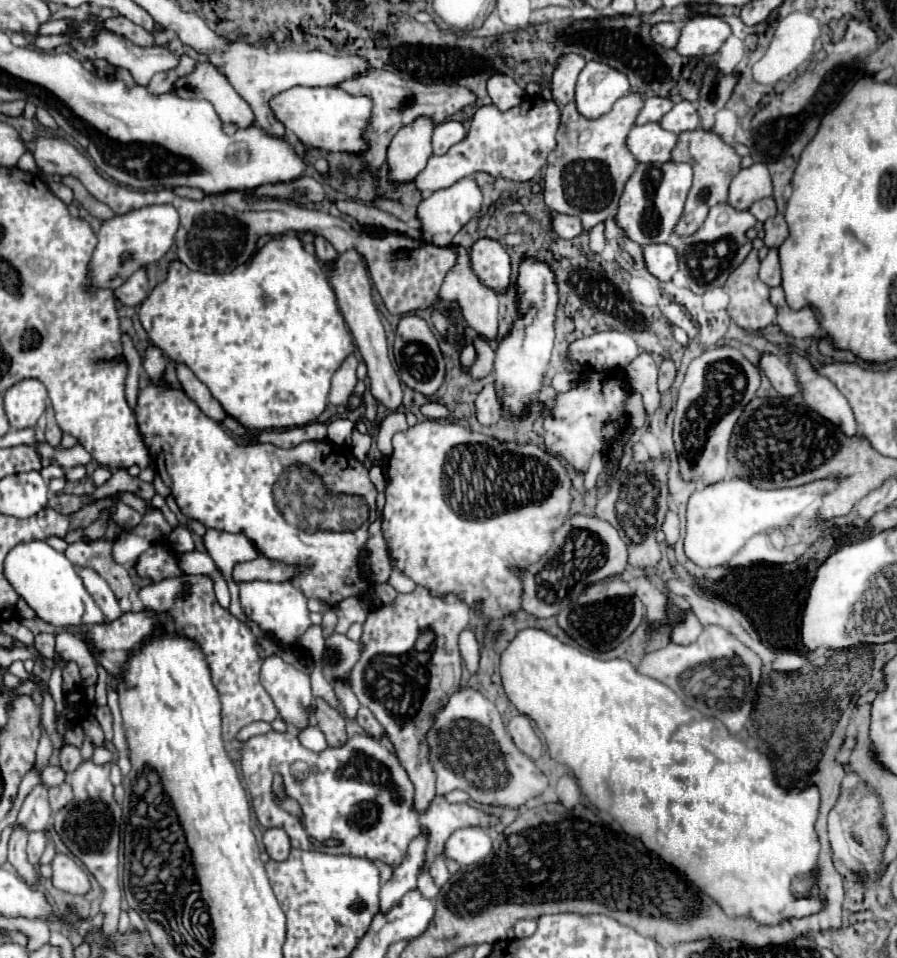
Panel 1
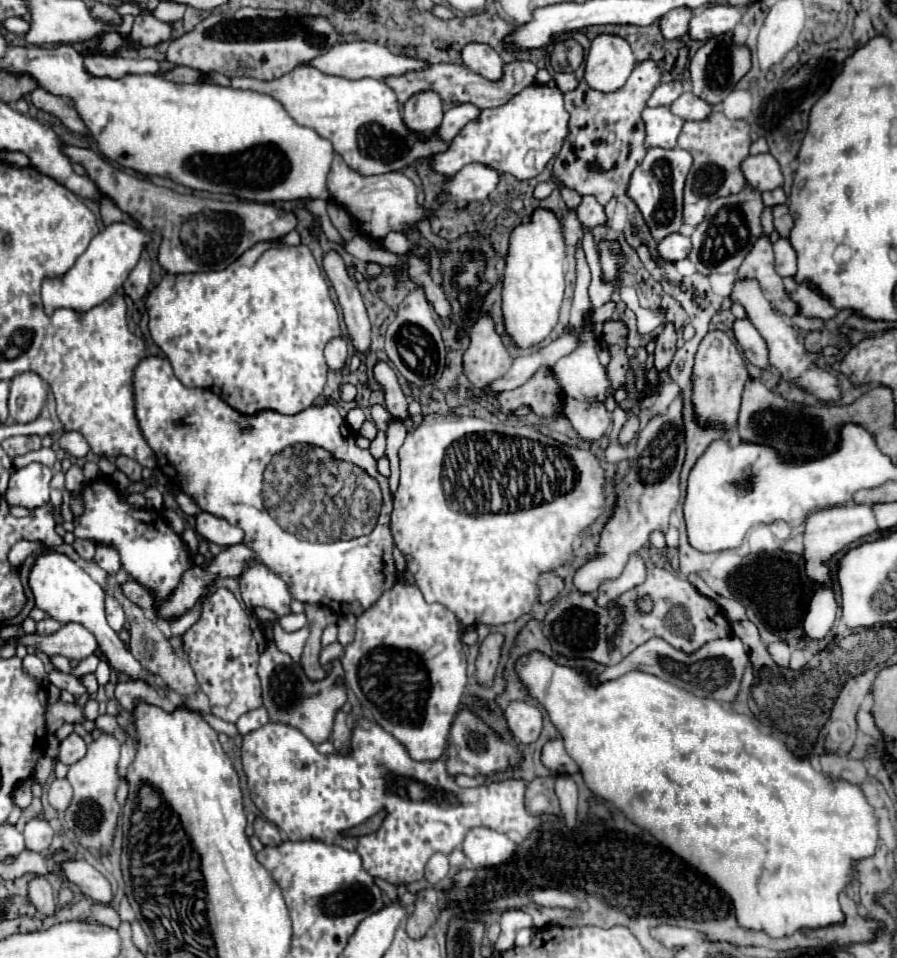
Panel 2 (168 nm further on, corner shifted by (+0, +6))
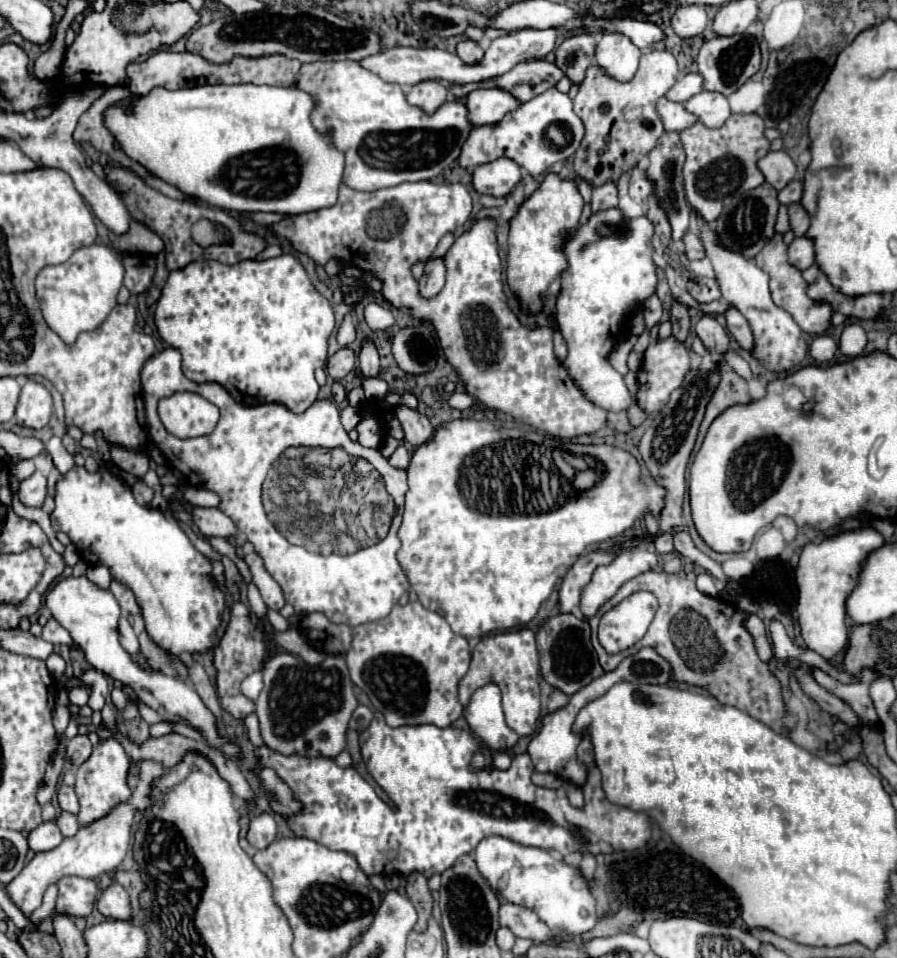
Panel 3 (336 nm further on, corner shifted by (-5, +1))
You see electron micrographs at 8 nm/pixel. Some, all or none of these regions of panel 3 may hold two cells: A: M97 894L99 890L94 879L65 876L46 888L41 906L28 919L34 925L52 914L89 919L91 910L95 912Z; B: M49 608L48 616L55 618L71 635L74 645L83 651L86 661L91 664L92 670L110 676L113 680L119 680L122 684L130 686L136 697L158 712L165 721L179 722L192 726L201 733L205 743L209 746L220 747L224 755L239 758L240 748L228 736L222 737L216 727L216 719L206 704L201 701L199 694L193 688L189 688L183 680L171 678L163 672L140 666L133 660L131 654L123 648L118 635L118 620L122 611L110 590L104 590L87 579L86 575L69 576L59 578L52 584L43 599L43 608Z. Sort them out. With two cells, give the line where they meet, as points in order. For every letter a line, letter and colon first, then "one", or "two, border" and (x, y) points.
A: two, border (56, 883), (58, 894), (53, 913)
B: one

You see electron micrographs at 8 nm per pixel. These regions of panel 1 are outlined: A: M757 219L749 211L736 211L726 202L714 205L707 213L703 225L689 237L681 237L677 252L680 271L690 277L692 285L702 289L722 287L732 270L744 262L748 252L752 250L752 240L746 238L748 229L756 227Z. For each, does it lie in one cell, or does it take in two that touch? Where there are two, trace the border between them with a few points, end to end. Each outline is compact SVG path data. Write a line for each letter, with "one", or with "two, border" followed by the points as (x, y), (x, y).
A: one

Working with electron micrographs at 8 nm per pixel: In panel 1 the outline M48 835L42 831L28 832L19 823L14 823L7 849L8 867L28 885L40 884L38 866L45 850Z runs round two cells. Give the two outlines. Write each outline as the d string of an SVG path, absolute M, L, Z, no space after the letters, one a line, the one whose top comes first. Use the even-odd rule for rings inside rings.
M14 823L7 849L8 867L16 872L28 885L40 884L38 867L31 865L27 858L27 839L29 832L19 823Z
M42 831L29 832L27 839L27 858L33 866L39 866L41 856L45 850L48 835Z

